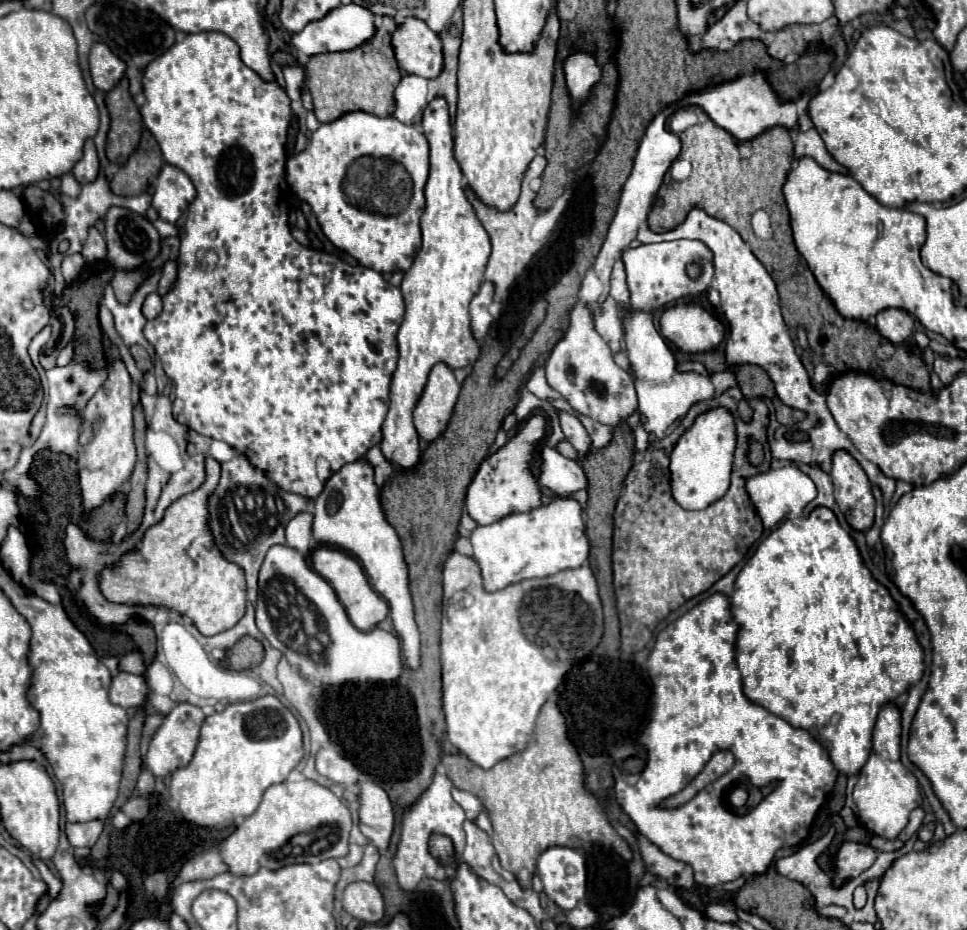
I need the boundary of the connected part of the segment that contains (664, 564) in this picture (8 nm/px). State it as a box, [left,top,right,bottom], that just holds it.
[613,386,769,654]

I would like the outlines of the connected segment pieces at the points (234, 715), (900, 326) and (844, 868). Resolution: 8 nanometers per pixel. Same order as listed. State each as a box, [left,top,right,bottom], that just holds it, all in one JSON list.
[[171,696,303,826],[875,308,913,344],[835,842,875,884]]

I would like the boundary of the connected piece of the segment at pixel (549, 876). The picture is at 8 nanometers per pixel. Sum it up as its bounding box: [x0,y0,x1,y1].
[537,846,585,910]

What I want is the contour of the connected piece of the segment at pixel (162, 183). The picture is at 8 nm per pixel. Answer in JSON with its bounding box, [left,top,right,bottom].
[153,164,195,222]

